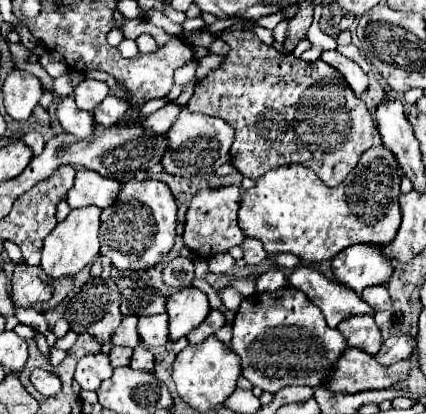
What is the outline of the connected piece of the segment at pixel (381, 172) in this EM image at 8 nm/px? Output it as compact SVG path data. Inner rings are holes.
M384 147L368 149L352 173L338 187L326 187L314 171L302 165L286 165L262 175L240 201L238 225L248 237L262 241L268 255L294 253L316 265L332 259L356 243L384 247L394 241L400 227L400 169L396 157Z

